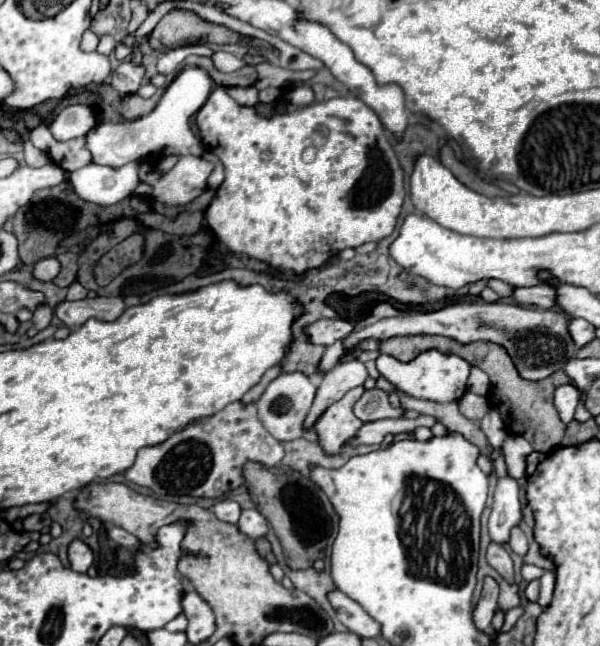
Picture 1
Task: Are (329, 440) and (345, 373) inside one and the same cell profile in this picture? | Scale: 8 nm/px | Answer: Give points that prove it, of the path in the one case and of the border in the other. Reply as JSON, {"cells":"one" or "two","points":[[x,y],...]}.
{"cells":"two","points":[[313,428],[317,419],[321,418],[323,411],[329,405],[336,403],[347,391],[364,386]]}

